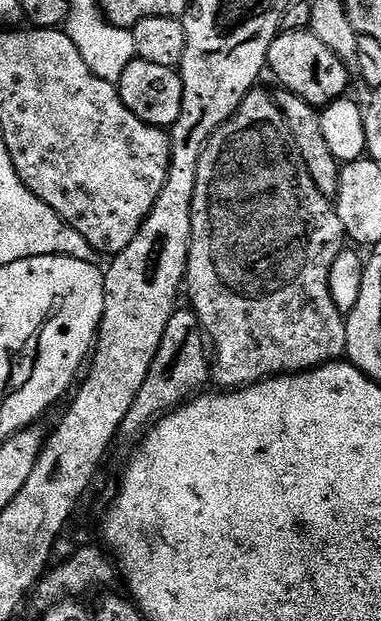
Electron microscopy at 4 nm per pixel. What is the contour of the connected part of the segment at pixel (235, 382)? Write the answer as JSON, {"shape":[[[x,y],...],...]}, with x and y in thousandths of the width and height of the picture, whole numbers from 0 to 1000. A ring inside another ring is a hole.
{"shape":[[[677,138],[638,158],[617,184],[596,196],[585,196],[562,219],[549,224],[549,233],[522,254],[522,280],[512,287],[512,319],[501,332],[501,403],[496,404],[496,435],[491,440],[491,477],[504,501],[514,502],[528,517],[541,543],[554,549],[554,612],[572,626],[619,628],[651,625],[682,612],[706,612],[714,605],[766,605],[772,599],[811,599],[840,586],[869,586],[892,581],[908,572],[911,551],[908,510],[895,509],[885,490],[874,485],[874,464],[864,449],[874,444],[874,430],[895,412],[895,398],[911,393],[906,366],[890,357],[890,345],[869,327],[866,317],[853,316],[827,300],[816,280],[806,280],[806,267],[769,225],[769,213],[753,203],[753,190],[740,184],[724,159],[703,155]]]}

